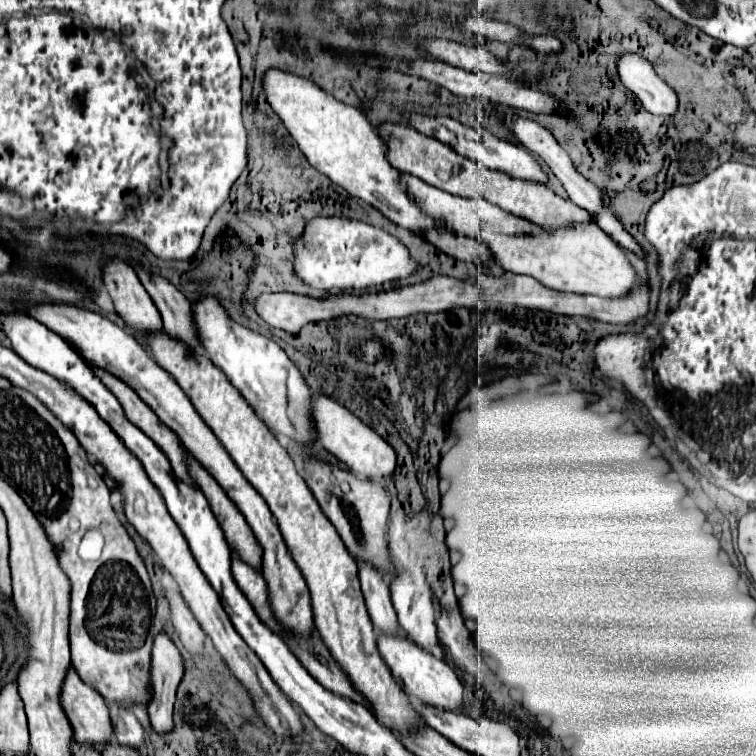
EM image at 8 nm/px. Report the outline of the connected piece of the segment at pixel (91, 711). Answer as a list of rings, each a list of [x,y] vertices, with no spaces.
[[[70,667],[64,677],[60,705],[78,741],[90,741],[94,747],[102,749],[102,745],[112,739],[112,725],[106,701],[100,699],[94,687],[88,687],[80,679],[74,667]]]

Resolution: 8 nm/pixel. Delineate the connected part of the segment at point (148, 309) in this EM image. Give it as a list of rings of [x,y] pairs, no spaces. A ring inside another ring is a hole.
[[[114,259],[114,261],[106,261],[106,267],[104,267],[104,283],[106,283],[106,289],[108,293],[112,295],[112,301],[114,301],[114,307],[116,307],[116,313],[118,317],[124,321],[126,329],[144,345],[144,335],[152,335],[152,333],[160,333],[162,331],[162,319],[160,319],[160,313],[156,309],[156,305],[152,303],[150,295],[146,293],[146,289],[142,287],[136,271],[132,267],[128,267],[126,263],[122,263],[120,259]]]

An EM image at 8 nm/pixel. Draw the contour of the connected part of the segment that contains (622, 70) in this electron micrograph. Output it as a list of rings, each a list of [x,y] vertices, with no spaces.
[[[636,51],[618,53],[616,71],[622,85],[630,89],[650,113],[672,115],[676,111],[676,93],[658,77],[652,63],[644,55]]]

